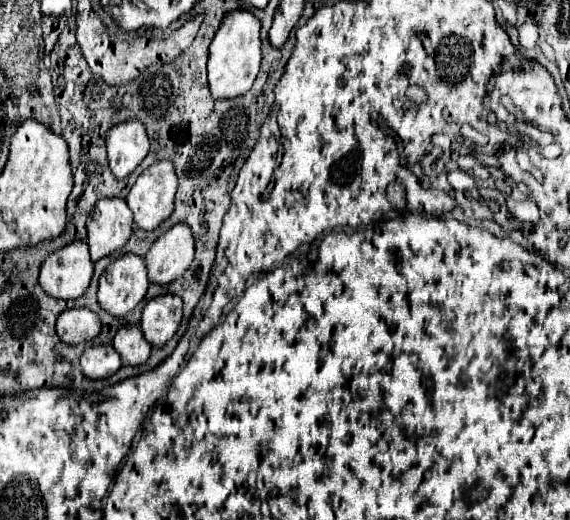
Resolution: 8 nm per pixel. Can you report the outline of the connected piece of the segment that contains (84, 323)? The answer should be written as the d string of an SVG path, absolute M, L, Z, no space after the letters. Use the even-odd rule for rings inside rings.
M86 308L66 310L56 320L56 334L66 344L82 344L94 340L100 334L100 320L94 312Z

